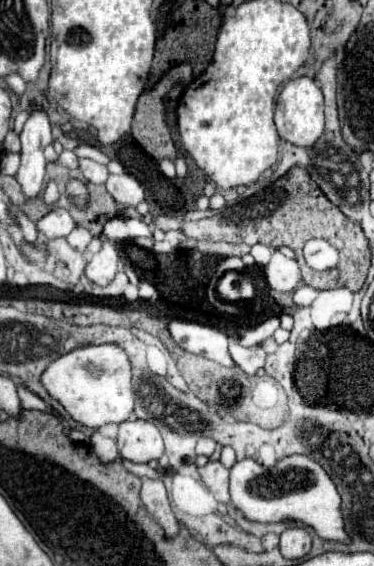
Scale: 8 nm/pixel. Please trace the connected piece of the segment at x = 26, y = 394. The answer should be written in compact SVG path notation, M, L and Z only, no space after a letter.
M17 387L17 393L19 393L19 401L21 401L21 407L23 409L39 409L39 411L51 411L51 413L55 413L51 407L47 407L37 395L33 395L29 389L25 389L25 387Z

